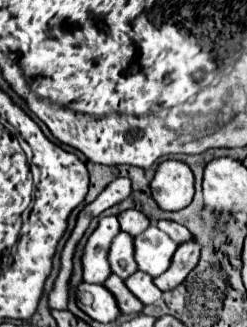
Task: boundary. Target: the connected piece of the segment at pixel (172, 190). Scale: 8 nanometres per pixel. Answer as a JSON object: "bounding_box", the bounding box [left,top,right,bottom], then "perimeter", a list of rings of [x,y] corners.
{"bounding_box":[150,160,194,210],"perimeter":[[[164,160],[156,168],[150,190],[162,210],[182,210],[194,198],[194,174],[180,160]]]}

